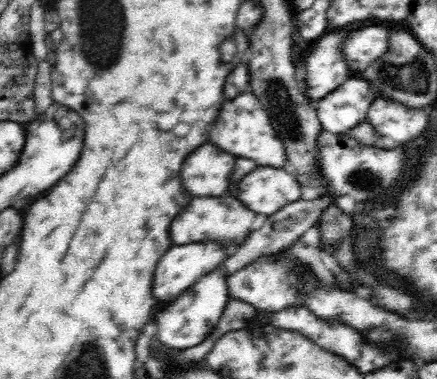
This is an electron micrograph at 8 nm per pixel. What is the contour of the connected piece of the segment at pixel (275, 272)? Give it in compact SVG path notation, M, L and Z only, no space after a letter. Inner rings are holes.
M298 239L285 247L279 254L259 257L250 265L236 271L234 275L227 276L230 296L254 305L259 312L263 313L283 311L287 307L304 307L306 298L309 297L303 293L305 289L304 275L308 271L316 286L328 287L328 290L332 290L338 285L334 273L326 267L322 257L324 257L324 253L318 246L306 244Z

